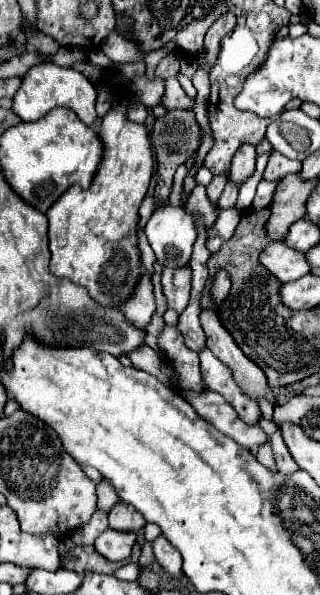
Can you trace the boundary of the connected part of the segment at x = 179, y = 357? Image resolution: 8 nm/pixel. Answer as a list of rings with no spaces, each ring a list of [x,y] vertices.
[[[177,325],[163,327],[163,331],[157,337],[157,347],[167,355],[167,361],[177,375],[179,389],[193,391],[193,393],[207,391],[207,387],[201,379],[199,355],[195,351],[189,351],[189,347],[185,347],[183,335],[181,335],[181,331],[177,331]]]

